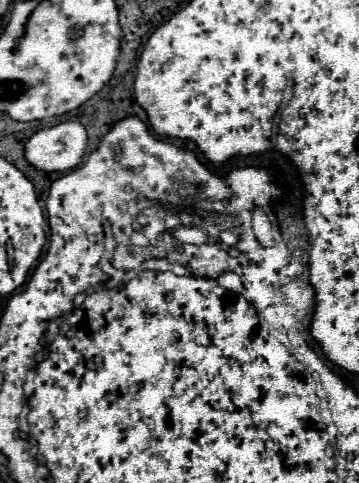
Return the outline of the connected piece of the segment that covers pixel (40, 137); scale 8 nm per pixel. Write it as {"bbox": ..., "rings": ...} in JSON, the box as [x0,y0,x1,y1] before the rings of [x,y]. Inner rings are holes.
{"bbox":[25,122,87,172],"rings":[[[61,122],[35,132],[25,144],[25,158],[39,170],[65,172],[81,164],[87,134],[79,122]]]}

